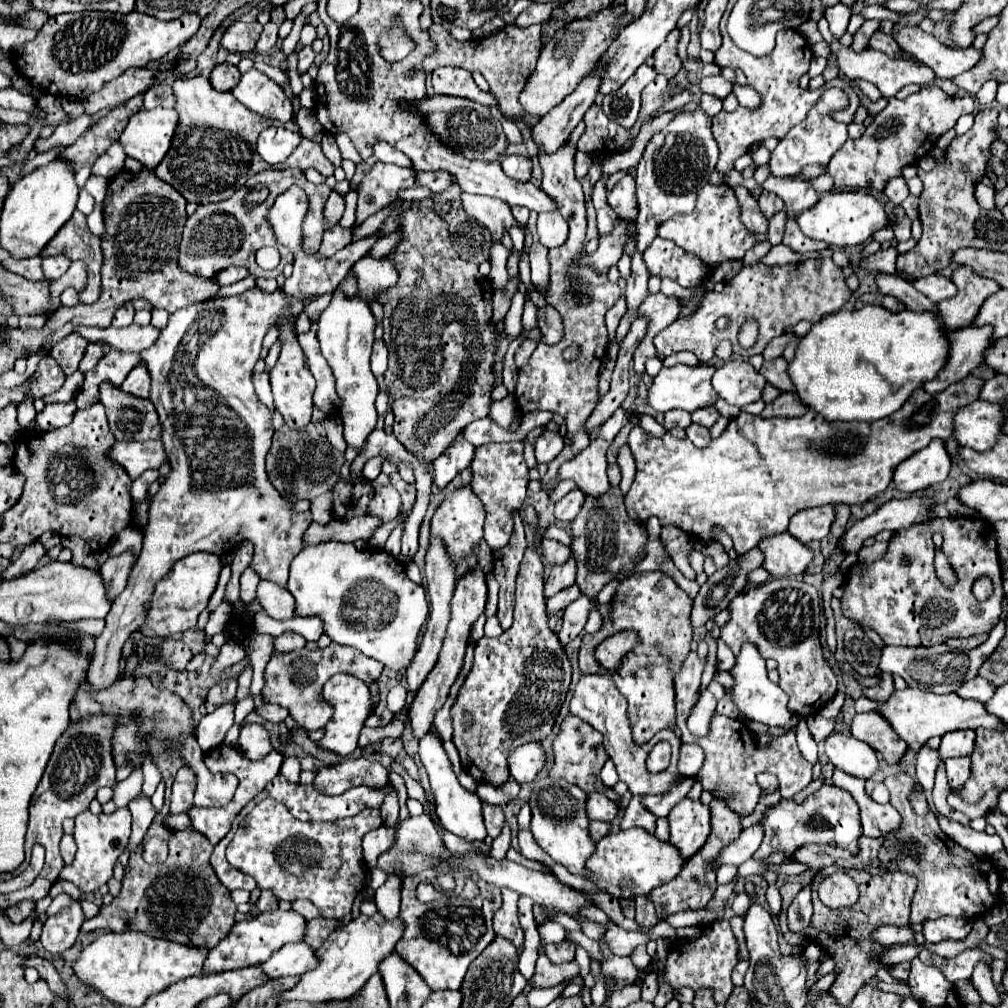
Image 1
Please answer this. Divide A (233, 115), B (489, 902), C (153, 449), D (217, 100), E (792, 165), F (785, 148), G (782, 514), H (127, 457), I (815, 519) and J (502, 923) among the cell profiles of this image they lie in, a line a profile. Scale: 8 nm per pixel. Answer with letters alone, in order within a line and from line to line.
A D
B
C H
E F
G
I
J

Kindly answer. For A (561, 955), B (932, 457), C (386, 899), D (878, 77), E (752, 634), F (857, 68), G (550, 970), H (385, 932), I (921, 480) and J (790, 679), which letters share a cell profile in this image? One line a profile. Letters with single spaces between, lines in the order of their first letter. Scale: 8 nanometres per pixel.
A
B I
C
D F
E J
G
H

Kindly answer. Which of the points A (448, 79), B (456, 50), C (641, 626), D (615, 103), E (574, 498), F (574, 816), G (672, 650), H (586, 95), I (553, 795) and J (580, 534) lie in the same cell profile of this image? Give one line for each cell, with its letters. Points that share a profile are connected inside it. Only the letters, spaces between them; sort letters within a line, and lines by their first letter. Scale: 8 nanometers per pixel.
A
B
C G
D
E
F I
H
J

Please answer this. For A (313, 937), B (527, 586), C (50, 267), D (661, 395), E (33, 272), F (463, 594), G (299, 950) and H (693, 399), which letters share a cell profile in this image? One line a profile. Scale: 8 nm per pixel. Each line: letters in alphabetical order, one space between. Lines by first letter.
A
B
C
D H
E
F
G

